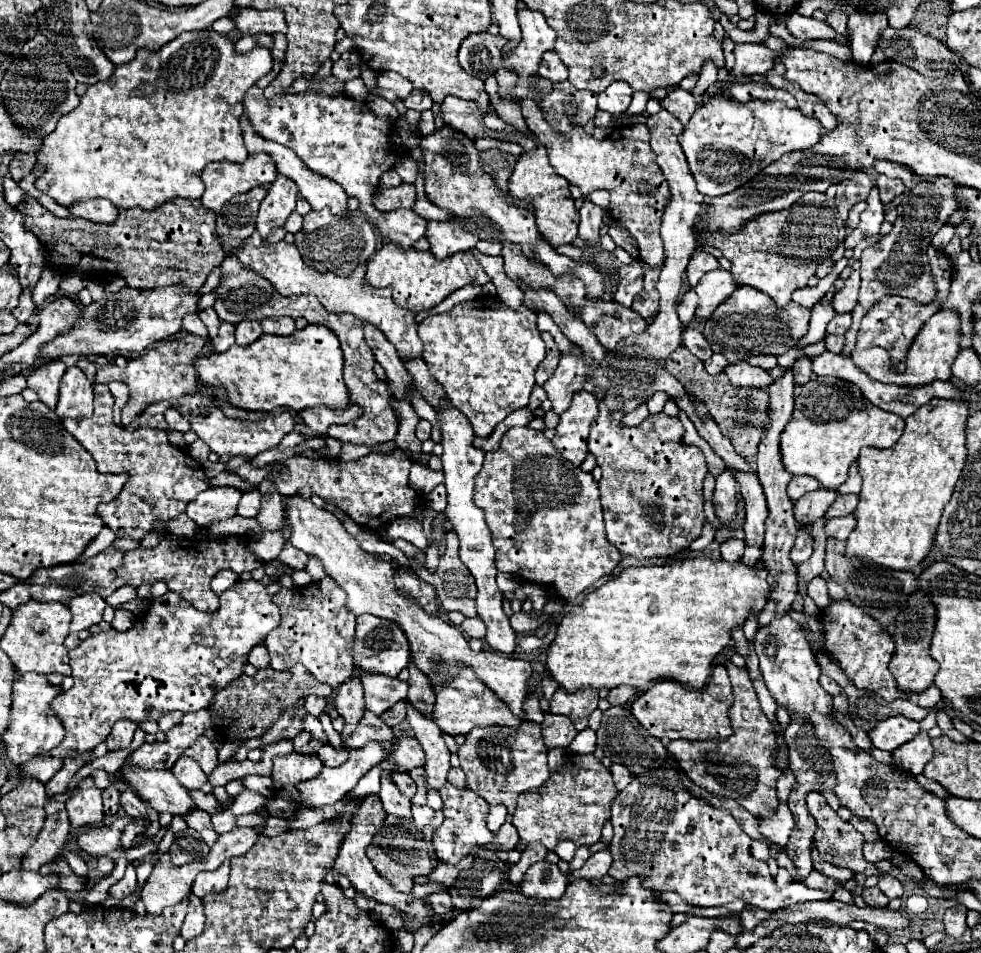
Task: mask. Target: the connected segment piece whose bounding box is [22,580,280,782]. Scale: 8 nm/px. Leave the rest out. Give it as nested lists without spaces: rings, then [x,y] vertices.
[[[238,580],[230,590],[220,594],[220,608],[216,612],[200,612],[190,602],[174,592],[166,592],[152,600],[148,610],[136,618],[130,630],[118,632],[108,630],[96,636],[88,636],[80,646],[70,650],[70,668],[74,686],[58,694],[50,708],[58,714],[58,720],[66,728],[66,738],[54,750],[32,758],[22,766],[22,770],[42,782],[50,780],[60,768],[66,754],[84,754],[86,750],[94,750],[100,742],[106,740],[112,726],[126,718],[136,724],[144,720],[158,720],[168,712],[196,712],[208,708],[214,694],[228,686],[232,680],[242,676],[242,666],[248,660],[248,652],[264,642],[270,630],[274,630],[280,622],[280,610],[272,602],[264,584],[256,580]]]

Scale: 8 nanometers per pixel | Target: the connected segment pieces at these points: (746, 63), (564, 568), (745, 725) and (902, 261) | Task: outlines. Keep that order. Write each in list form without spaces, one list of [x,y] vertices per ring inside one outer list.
[[[736,44],[734,56],[736,66],[730,70],[734,80],[746,80],[752,74],[766,74],[772,70],[774,60],[782,58],[782,54],[776,54],[760,44]]]
[[[526,426],[510,428],[502,438],[500,448],[486,452],[484,466],[476,478],[474,502],[486,512],[486,524],[496,548],[498,572],[510,572],[522,582],[542,584],[550,594],[564,602],[572,602],[596,580],[610,576],[622,560],[622,554],[606,542],[600,490],[594,476],[566,462],[540,430]]]
[[[732,662],[726,664],[734,702],[730,706],[732,722],[732,736],[726,740],[672,740],[668,744],[668,752],[676,758],[682,766],[686,776],[704,790],[712,794],[722,794],[724,798],[734,798],[742,808],[746,808],[756,818],[770,818],[778,810],[776,798],[776,780],[780,778],[782,770],[776,768],[776,736],[772,724],[768,722],[766,714],[760,708],[752,678],[746,668],[738,668]]]
[[[936,178],[932,182],[916,184],[910,192],[902,196],[898,210],[898,220],[894,222],[890,234],[882,236],[878,242],[870,244],[860,258],[860,294],[858,304],[864,310],[870,310],[874,302],[888,294],[898,294],[912,298],[916,302],[932,302],[936,288],[930,274],[930,264],[926,258],[926,248],[930,246],[932,236],[944,226],[948,216],[958,208],[952,198],[952,188],[956,184],[950,178]]]

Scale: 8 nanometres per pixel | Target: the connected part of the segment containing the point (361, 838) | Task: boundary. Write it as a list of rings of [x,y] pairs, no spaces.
[[[366,796],[364,802],[358,804],[358,810],[356,810],[356,814],[354,814],[352,820],[350,820],[348,834],[344,836],[344,842],[342,842],[342,846],[340,846],[338,858],[336,858],[336,862],[334,862],[334,872],[346,876],[346,878],[352,882],[352,886],[354,886],[358,892],[366,894],[368,898],[374,898],[376,902],[390,904],[390,906],[396,908],[396,890],[394,890],[386,880],[382,880],[382,878],[376,874],[374,866],[370,864],[370,860],[368,860],[368,856],[366,856],[366,846],[372,842],[374,834],[384,828],[386,816],[388,816],[388,812],[384,810],[382,800],[380,800],[378,796]]]

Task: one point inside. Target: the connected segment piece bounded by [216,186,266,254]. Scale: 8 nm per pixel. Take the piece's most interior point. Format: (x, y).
(236, 221)

